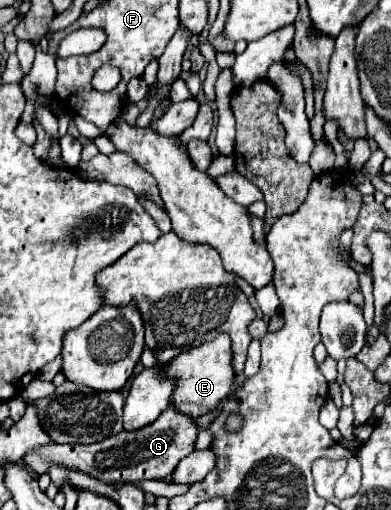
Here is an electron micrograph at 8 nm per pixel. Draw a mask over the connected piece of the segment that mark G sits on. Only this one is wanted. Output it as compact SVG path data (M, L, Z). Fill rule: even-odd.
M169 407L165 409L165 413L161 413L161 417L157 417L157 421L141 429L121 431L93 445L53 445L53 447L37 449L33 453L27 453L25 461L37 475L47 473L45 465L49 465L49 461L55 461L55 463L63 463L67 467L79 469L105 483L165 479L175 471L181 459L185 459L191 451L195 451L197 433L199 433L197 419Z

